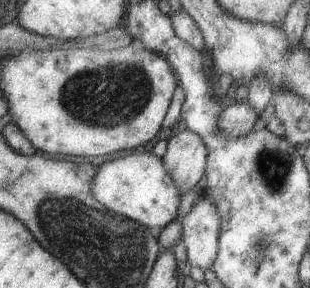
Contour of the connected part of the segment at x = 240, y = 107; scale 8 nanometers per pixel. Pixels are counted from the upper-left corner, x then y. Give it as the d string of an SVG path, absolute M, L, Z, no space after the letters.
M245 100L233 101L225 105L217 127L230 137L237 138L247 135L257 128L257 111Z

